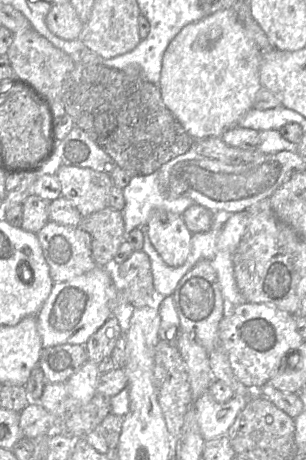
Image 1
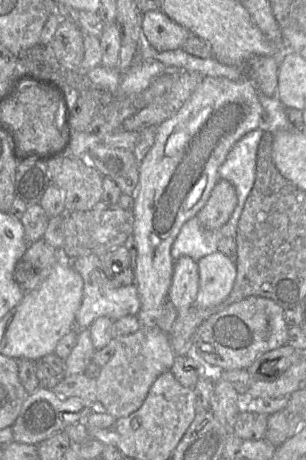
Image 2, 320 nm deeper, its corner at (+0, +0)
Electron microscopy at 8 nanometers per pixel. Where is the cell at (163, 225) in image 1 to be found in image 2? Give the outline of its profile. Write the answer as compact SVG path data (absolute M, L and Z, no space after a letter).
M189 256L180 257L174 262L168 301L170 301L178 311L186 310L194 305L198 290L198 262Z

